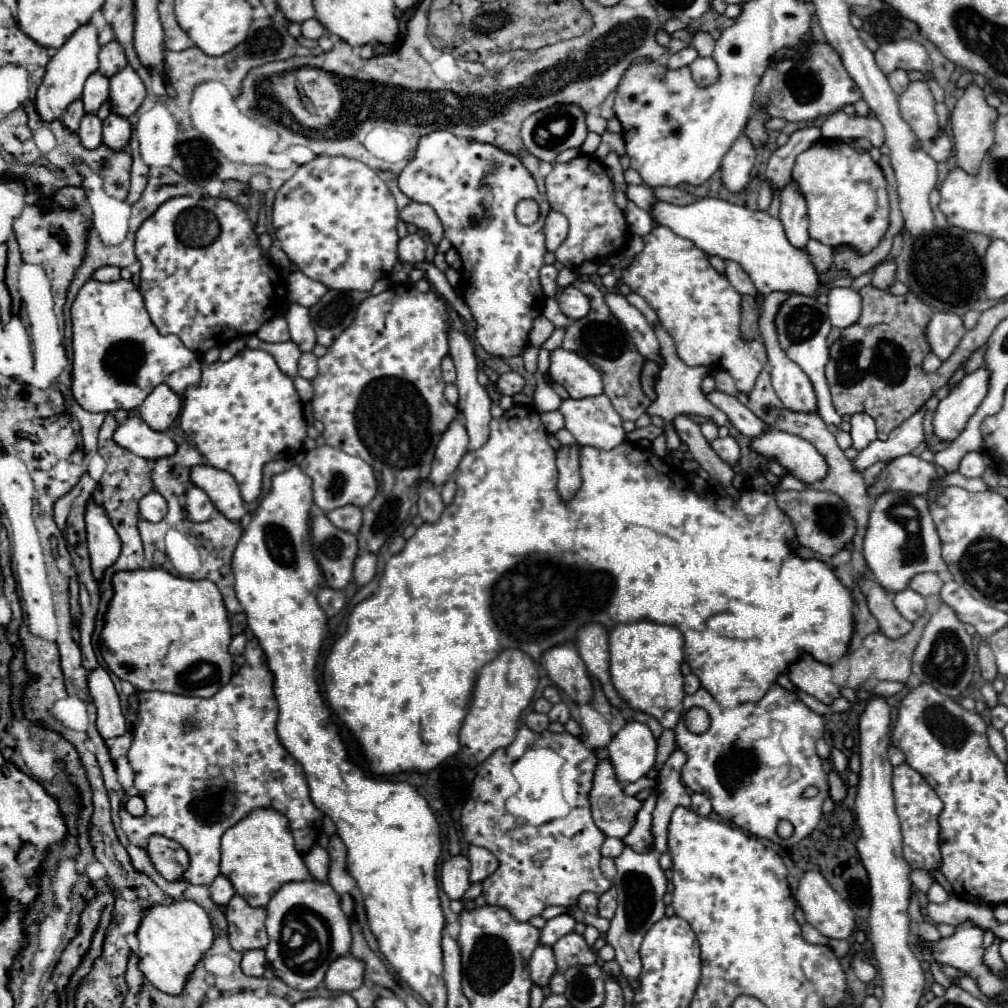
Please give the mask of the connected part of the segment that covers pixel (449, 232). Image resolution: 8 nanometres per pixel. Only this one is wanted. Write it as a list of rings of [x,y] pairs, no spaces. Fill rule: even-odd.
[[[430,132],[424,134],[418,142],[414,158],[398,176],[400,190],[414,202],[428,204],[436,210],[442,226],[444,236],[452,242],[456,252],[462,258],[462,276],[458,284],[458,292],[462,294],[464,302],[470,306],[472,316],[476,320],[476,338],[480,346],[494,354],[494,356],[516,356],[524,350],[528,332],[536,316],[542,314],[546,296],[542,292],[538,272],[544,266],[546,254],[546,238],[544,238],[544,220],[550,212],[550,204],[540,196],[536,188],[536,180],[520,162],[518,156],[494,146],[476,140],[464,140],[454,136],[452,132]],[[534,198],[540,204],[540,218],[532,226],[522,226],[516,222],[514,208],[518,200]]]

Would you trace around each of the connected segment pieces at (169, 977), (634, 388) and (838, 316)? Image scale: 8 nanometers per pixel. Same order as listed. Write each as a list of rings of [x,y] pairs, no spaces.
[[[190,900],[152,906],[144,916],[136,936],[142,952],[140,970],[146,974],[152,986],[172,996],[180,996],[184,992],[188,976],[214,944],[214,932],[206,910]]]
[[[576,280],[574,286],[578,286],[578,290],[582,290],[590,298],[592,310],[584,318],[574,320],[566,328],[562,348],[576,352],[578,356],[586,358],[596,370],[602,372],[604,392],[612,400],[612,406],[622,416],[622,420],[634,422],[636,418],[640,418],[646,412],[646,408],[650,404],[650,400],[640,390],[640,370],[642,370],[644,358],[638,354],[638,350],[636,350],[632,338],[628,336],[628,332],[624,330],[624,326],[610,314],[608,306],[604,302],[604,294],[592,282]]]
[[[832,288],[828,292],[828,316],[832,326],[848,328],[852,326],[862,312],[860,292],[854,288]]]

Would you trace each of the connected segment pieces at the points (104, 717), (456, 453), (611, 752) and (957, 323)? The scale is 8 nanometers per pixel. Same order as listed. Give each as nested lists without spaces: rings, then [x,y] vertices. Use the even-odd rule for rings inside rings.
[[[102,666],[90,670],[88,686],[90,686],[90,694],[94,698],[94,704],[98,708],[96,726],[98,726],[98,732],[102,734],[102,738],[108,740],[114,736],[122,736],[126,732],[126,720],[124,720],[120,698],[112,684],[110,674]]]
[[[458,416],[448,426],[448,430],[442,434],[442,438],[436,446],[436,456],[434,456],[434,462],[432,462],[434,468],[430,472],[430,482],[434,482],[434,486],[442,486],[446,480],[450,480],[466,450],[468,450],[466,426],[462,422],[462,416]]]
[[[638,720],[628,722],[608,744],[608,756],[622,784],[636,782],[656,764],[658,744],[652,730]]]
[[[936,312],[926,328],[930,348],[940,360],[952,356],[964,334],[966,334],[964,322],[954,312]]]

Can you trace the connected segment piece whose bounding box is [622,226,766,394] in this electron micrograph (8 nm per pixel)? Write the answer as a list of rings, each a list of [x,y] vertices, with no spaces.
[[[654,226],[650,234],[644,236],[644,250],[632,260],[628,268],[622,272],[622,282],[630,286],[632,292],[640,294],[658,314],[660,324],[674,338],[680,360],[688,366],[708,366],[730,372],[740,392],[750,392],[754,388],[756,376],[766,366],[766,348],[760,340],[742,340],[740,338],[740,300],[742,296],[732,288],[728,278],[716,272],[708,256],[694,246],[694,242],[676,236],[666,226]]]

